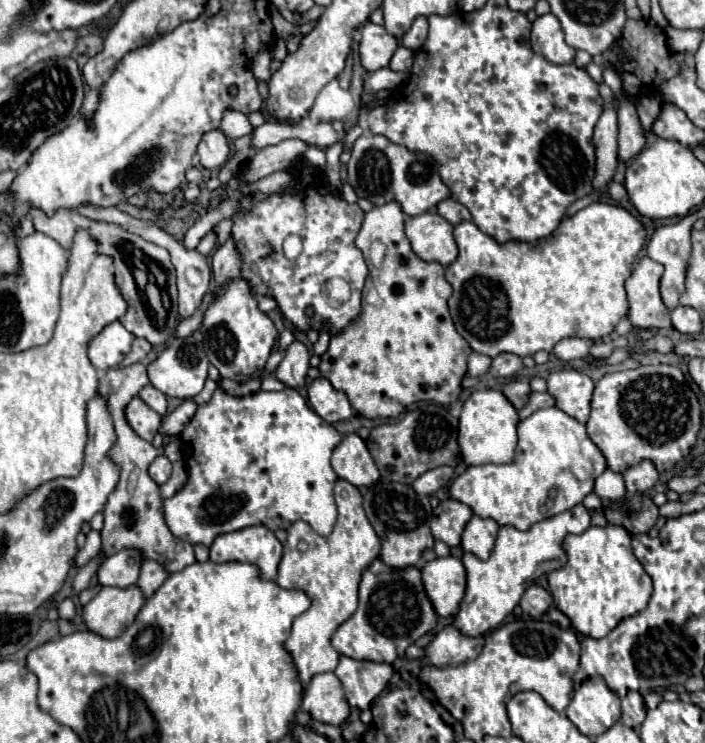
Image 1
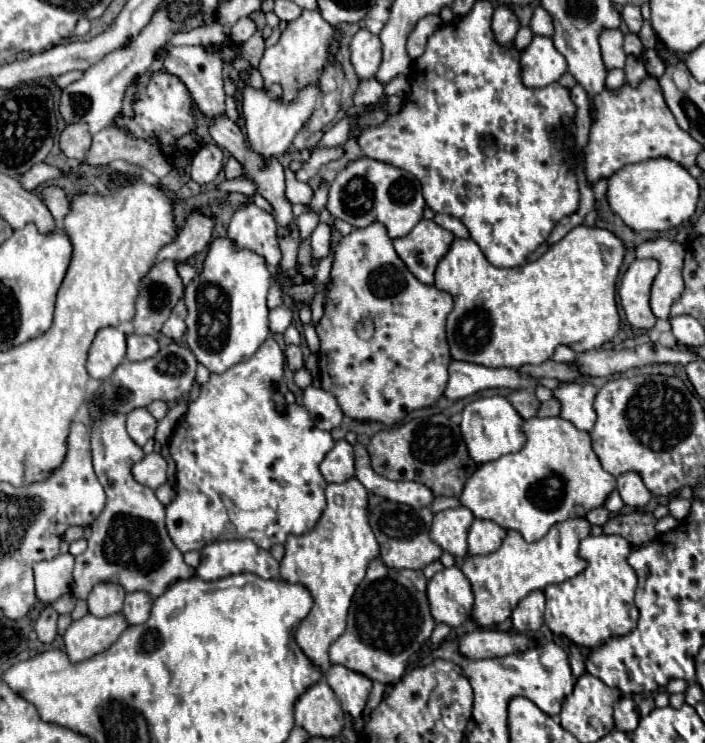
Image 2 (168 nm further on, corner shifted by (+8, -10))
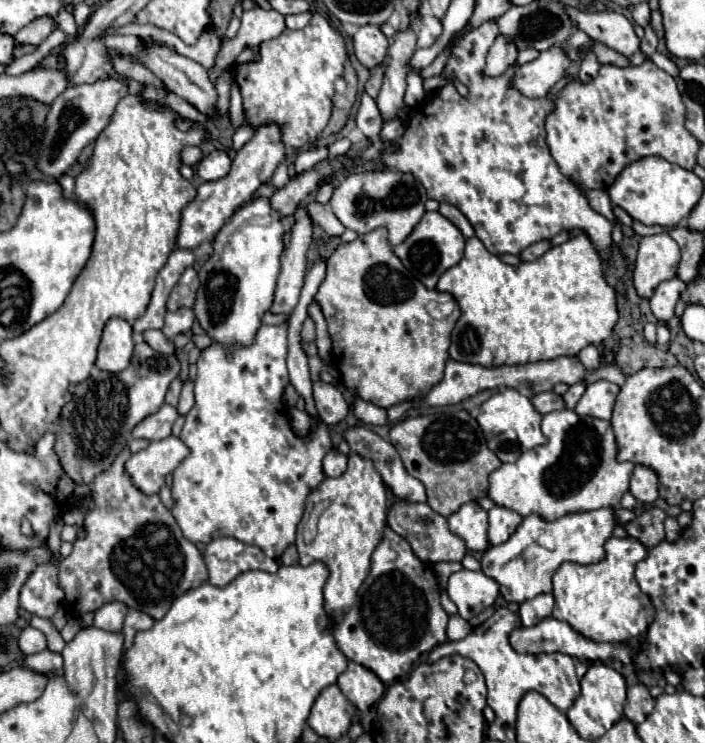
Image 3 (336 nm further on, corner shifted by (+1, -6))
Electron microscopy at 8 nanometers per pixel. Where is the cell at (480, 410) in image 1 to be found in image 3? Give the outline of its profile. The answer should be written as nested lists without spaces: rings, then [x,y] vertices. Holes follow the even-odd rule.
[[[505,388],[483,402],[479,406],[477,422],[483,428],[487,446],[495,452],[495,456],[499,456],[501,462],[515,462],[525,450],[545,442],[545,436],[541,432],[541,414],[533,408],[531,400],[515,388]]]

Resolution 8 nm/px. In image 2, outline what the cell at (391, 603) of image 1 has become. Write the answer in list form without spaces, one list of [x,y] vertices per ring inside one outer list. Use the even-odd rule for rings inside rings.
[[[374,558],[354,592],[346,632],[330,646],[330,662],[360,672],[370,680],[396,684],[408,668],[408,658],[430,638],[436,626],[430,614],[426,584],[422,570],[394,570],[380,558]]]

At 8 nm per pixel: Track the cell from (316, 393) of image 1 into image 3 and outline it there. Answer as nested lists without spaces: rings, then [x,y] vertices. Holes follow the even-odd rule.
[[[321,380],[313,382],[313,400],[315,400],[319,418],[323,422],[327,422],[329,426],[341,422],[349,412],[345,396],[343,396],[341,388],[335,384],[325,384]]]

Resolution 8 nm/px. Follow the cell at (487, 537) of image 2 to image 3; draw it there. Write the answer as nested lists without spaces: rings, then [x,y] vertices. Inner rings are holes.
[[[493,506],[489,510],[489,530],[487,530],[489,544],[497,546],[497,544],[507,542],[521,522],[523,518],[517,512],[503,508],[503,506]]]

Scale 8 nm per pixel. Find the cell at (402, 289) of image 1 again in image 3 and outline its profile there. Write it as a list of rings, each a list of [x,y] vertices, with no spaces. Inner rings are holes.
[[[385,228],[361,234],[353,242],[339,244],[327,260],[327,276],[315,298],[321,304],[333,340],[331,362],[339,370],[341,384],[361,400],[379,408],[391,408],[401,402],[423,398],[443,380],[443,368],[449,360],[451,330],[461,310],[451,294],[429,290],[419,280],[411,278],[411,272],[407,272],[403,262],[395,256]]]

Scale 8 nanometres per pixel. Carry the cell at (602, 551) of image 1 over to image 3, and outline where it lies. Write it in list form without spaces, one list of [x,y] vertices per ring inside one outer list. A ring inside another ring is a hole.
[[[611,536],[605,542],[605,560],[589,566],[569,562],[561,564],[561,568],[553,576],[553,618],[567,622],[571,628],[575,628],[575,632],[587,636],[589,640],[617,644],[639,638],[645,632],[647,624],[653,620],[653,606],[649,598],[639,590],[633,574],[635,564],[645,556],[647,548],[639,540],[631,536]]]

